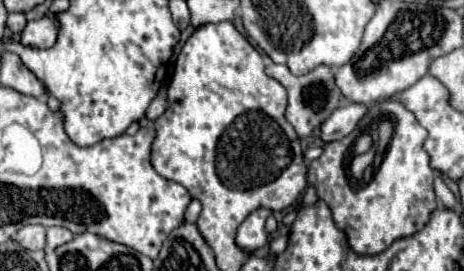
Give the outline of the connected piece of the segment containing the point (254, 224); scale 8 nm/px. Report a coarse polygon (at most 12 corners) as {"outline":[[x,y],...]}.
{"outline":[[255,209],[237,231],[237,245],[255,251],[267,243],[265,219]]}

